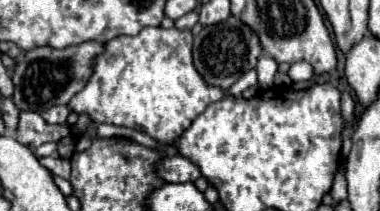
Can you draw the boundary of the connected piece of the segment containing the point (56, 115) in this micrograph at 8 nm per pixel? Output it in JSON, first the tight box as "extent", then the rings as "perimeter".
{"extent":[42,106,70,126],"perimeter":[[[52,106],[48,110],[42,112],[42,118],[48,122],[48,124],[60,124],[60,126],[66,126],[68,122],[68,116],[70,116],[70,106]]]}

